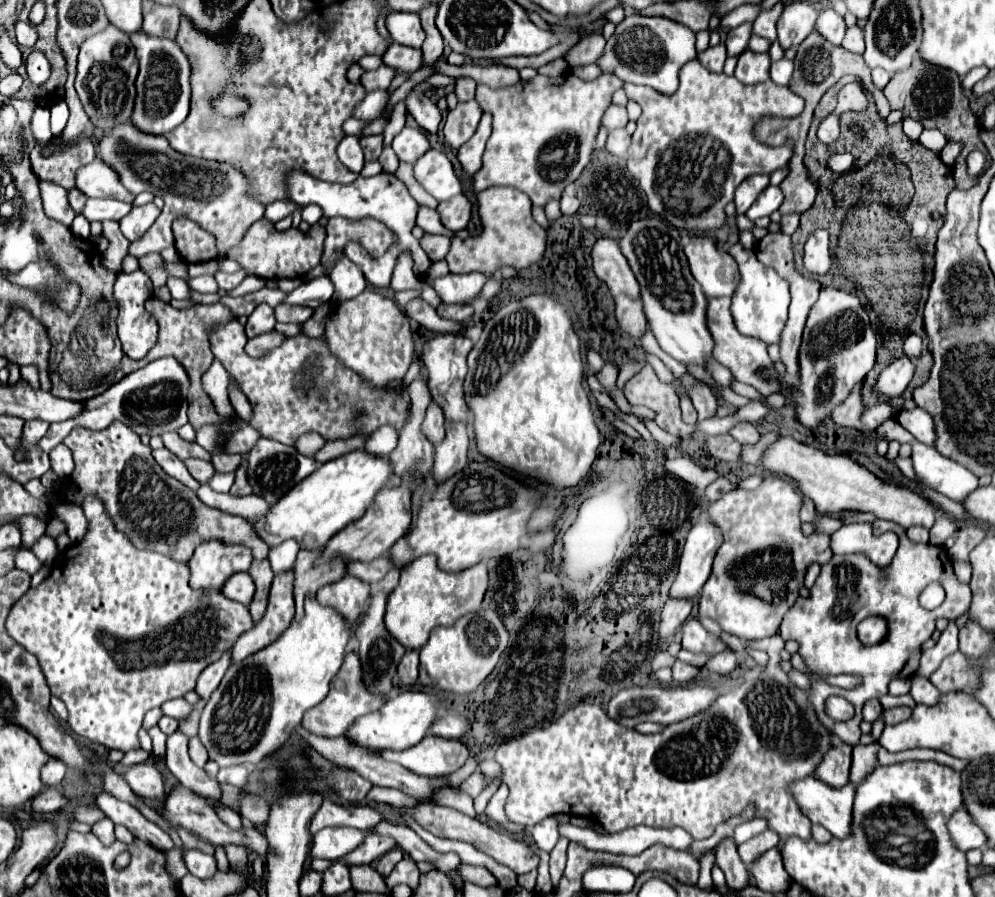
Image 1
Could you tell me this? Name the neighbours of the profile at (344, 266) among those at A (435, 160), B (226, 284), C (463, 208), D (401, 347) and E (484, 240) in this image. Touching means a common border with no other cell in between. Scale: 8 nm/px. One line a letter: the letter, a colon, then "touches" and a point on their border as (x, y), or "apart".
A: apart
B: apart
C: apart
D: touches (352, 297)
E: apart

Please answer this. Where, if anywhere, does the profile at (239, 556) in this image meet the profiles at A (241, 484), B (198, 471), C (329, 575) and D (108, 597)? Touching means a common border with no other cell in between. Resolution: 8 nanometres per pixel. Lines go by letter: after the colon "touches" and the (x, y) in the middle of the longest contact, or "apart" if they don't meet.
A: apart
B: apart
C: apart
D: touches (195, 588)

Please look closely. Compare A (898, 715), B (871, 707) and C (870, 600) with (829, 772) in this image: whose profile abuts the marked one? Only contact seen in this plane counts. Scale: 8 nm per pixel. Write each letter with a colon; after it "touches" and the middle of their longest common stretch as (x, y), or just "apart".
A: apart
B: apart
C: touches (843, 742)

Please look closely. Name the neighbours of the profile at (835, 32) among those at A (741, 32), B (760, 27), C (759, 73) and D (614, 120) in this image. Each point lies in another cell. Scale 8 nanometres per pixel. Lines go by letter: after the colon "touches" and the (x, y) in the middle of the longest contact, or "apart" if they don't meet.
A: apart
B: apart
C: apart
D: apart

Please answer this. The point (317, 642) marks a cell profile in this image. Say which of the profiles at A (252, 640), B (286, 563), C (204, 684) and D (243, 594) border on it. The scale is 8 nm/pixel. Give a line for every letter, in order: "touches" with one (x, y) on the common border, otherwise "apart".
A: touches (266, 645)
B: apart
C: touches (219, 682)
D: apart

